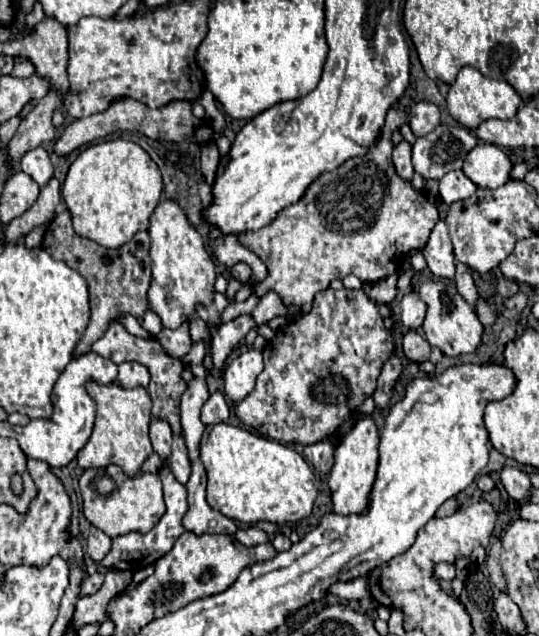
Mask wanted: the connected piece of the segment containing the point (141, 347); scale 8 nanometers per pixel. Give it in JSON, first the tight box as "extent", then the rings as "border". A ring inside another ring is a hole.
{"extent":[92,321,186,433],"border":[[[114,321],[108,331],[104,333],[104,337],[100,337],[94,345],[92,345],[92,351],[102,355],[106,359],[112,360],[114,363],[119,365],[122,361],[138,361],[142,365],[148,367],[150,373],[150,383],[147,387],[148,395],[154,403],[152,407],[152,415],[154,417],[162,417],[170,423],[172,431],[174,433],[180,433],[180,395],[184,393],[186,389],[186,381],[182,379],[182,369],[184,365],[180,363],[180,359],[168,355],[164,351],[164,347],[160,347],[160,343],[156,339],[138,339],[134,335],[130,335],[122,323]]]}

